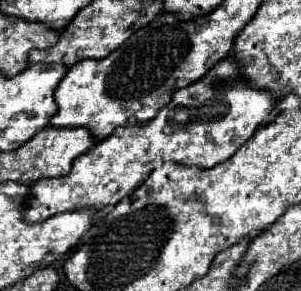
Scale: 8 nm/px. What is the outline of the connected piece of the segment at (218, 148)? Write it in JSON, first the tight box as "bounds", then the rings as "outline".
{"bounds":[23,57,275,223],"outline":[[[227,57],[197,83],[177,89],[173,101],[165,105],[147,125],[131,121],[127,127],[117,127],[113,135],[97,141],[87,153],[77,157],[71,173],[35,181],[29,189],[23,221],[37,223],[65,211],[101,211],[109,205],[117,205],[161,163],[211,169],[213,165],[227,161],[261,123],[271,121],[275,117],[273,107],[273,95],[269,91],[251,89],[239,75],[239,67],[233,57]]]}

